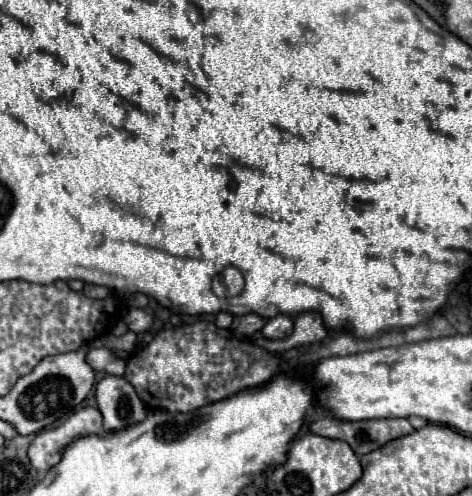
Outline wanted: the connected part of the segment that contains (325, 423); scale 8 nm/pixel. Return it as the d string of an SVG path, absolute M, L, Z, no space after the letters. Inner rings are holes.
M322 417L314 423L310 423L310 433L328 437L328 439L340 439L346 441L352 451L362 457L384 443L408 435L414 431L414 427L408 423L408 419L364 419L364 421L336 421L332 417Z

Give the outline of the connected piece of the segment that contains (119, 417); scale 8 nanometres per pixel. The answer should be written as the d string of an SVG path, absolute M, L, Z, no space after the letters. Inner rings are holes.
M106 375L96 385L98 409L104 417L104 431L120 431L146 419L146 407L124 377Z

